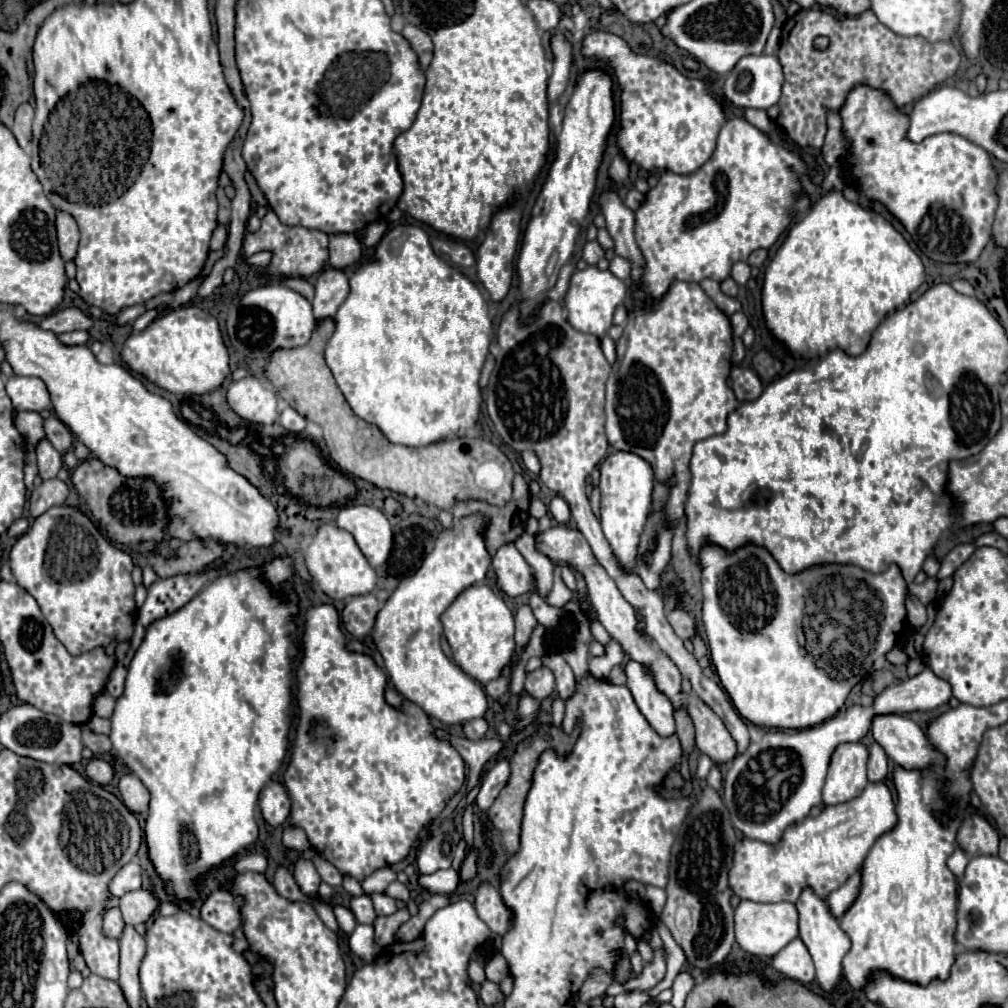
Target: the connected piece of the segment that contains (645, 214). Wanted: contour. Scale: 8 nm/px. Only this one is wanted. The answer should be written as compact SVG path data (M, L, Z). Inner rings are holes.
M730 118L724 122L720 134L718 134L718 140L716 140L716 150L712 154L712 158L702 166L698 168L696 172L692 174L674 174L674 172L666 172L662 174L660 182L650 188L650 192L646 194L646 200L644 204L636 210L636 244L644 256L644 266L642 266L642 276L640 276L640 282L638 284L632 284L630 290L638 290L644 294L644 300L646 304L658 304L664 296L666 296L666 290L670 290L670 286L674 282L702 282L704 278L712 278L716 282L724 282L726 278L730 278L730 270L736 262L746 262L748 256L758 250L758 248L764 248L768 250L770 246L776 244L776 240L780 238L780 234L786 232L786 228L794 222L796 216L800 214L806 214L808 208L810 208L810 196L802 190L802 176L814 176L814 170L804 162L804 158L780 144L774 144L764 132L760 132L756 126L752 126L750 122L746 122L744 118Z

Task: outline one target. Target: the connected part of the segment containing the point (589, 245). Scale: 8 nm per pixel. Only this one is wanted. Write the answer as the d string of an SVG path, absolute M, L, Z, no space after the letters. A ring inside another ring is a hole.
M596 240L586 242L586 246L584 246L584 260L586 260L586 264L598 264L602 258L604 258L604 248Z

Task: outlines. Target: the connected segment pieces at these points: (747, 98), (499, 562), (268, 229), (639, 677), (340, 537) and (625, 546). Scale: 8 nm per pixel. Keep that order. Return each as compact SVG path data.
M758 54L758 56L746 56L742 58L726 76L724 82L724 96L740 106L740 108L760 108L760 110L768 110L770 106L774 106L780 98L780 90L784 84L784 72L782 72L782 64L778 62L776 56L768 56L768 54Z
M512 542L498 548L492 558L492 570L496 574L496 586L510 598L534 590L534 572Z
M270 210L260 224L258 232L246 232L244 236L244 246L242 246L246 256L252 256L256 252L272 252L272 260L268 266L262 268L264 276L284 276L284 278L308 278L324 268L324 264L330 258L328 252L328 236L318 230L306 230L306 228L290 228L284 226L278 216Z
M630 660L626 666L626 678L628 678L628 690L632 692L638 708L644 714L644 718L648 720L648 724L660 736L676 734L674 708L672 708L670 700L656 690L652 676L642 668L642 664Z
M322 524L316 530L316 534L312 536L312 540L304 552L304 558L306 558L306 566L310 570L310 576L334 600L368 594L376 588L376 572L366 562L364 554L356 546L352 534L334 524Z
M614 452L600 466L600 526L612 548L614 558L626 572L636 572L638 538L642 526L646 526L646 514L650 510L650 490L654 486L652 468L646 460L630 452Z

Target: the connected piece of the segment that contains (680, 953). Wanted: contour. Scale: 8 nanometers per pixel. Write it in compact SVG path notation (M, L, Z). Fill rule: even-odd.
M660 924L660 926L658 926L658 932L660 932L660 938L662 938L662 942L664 942L666 960L668 960L668 972L666 972L666 978L664 978L656 988L650 990L650 996L656 996L658 992L670 988L670 986L672 986L672 980L676 978L676 974L678 974L678 972L684 968L684 964L686 964L686 954L684 954L684 950L676 944L676 940L674 940L672 934L670 934L670 930L668 930L664 924Z

